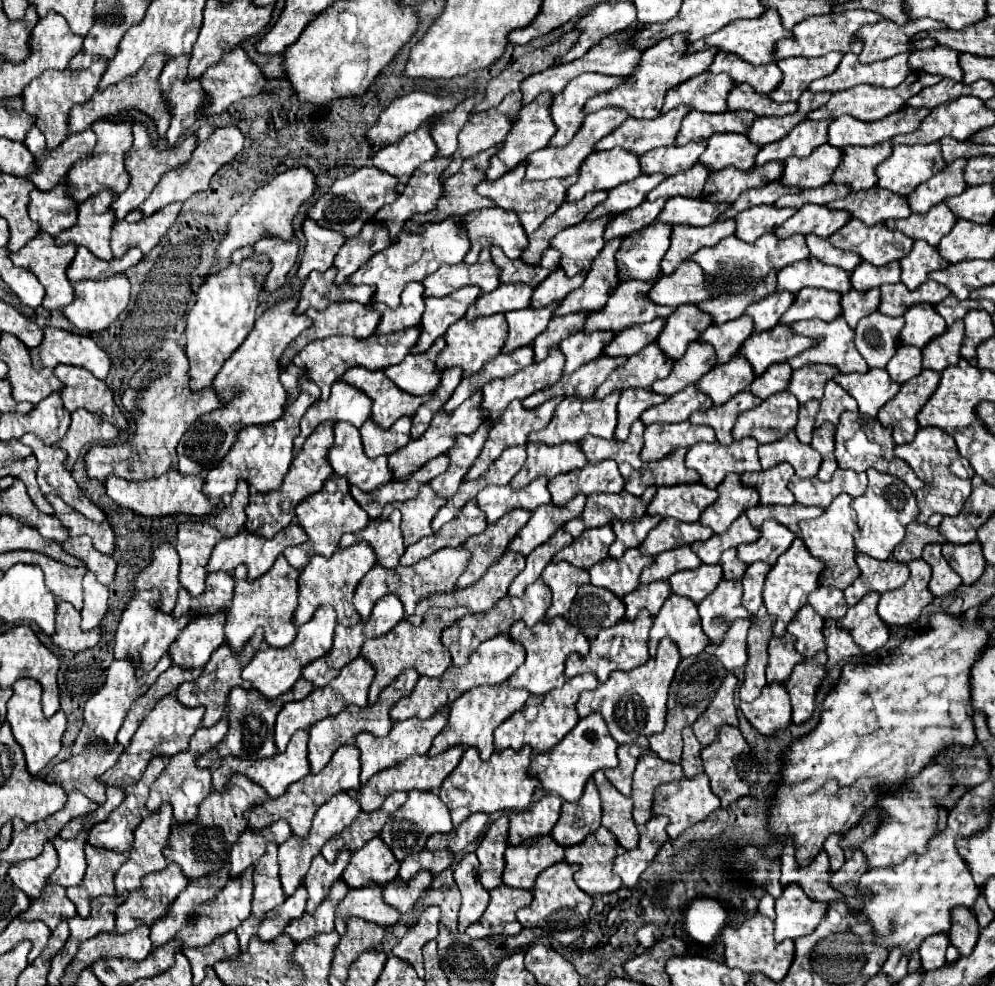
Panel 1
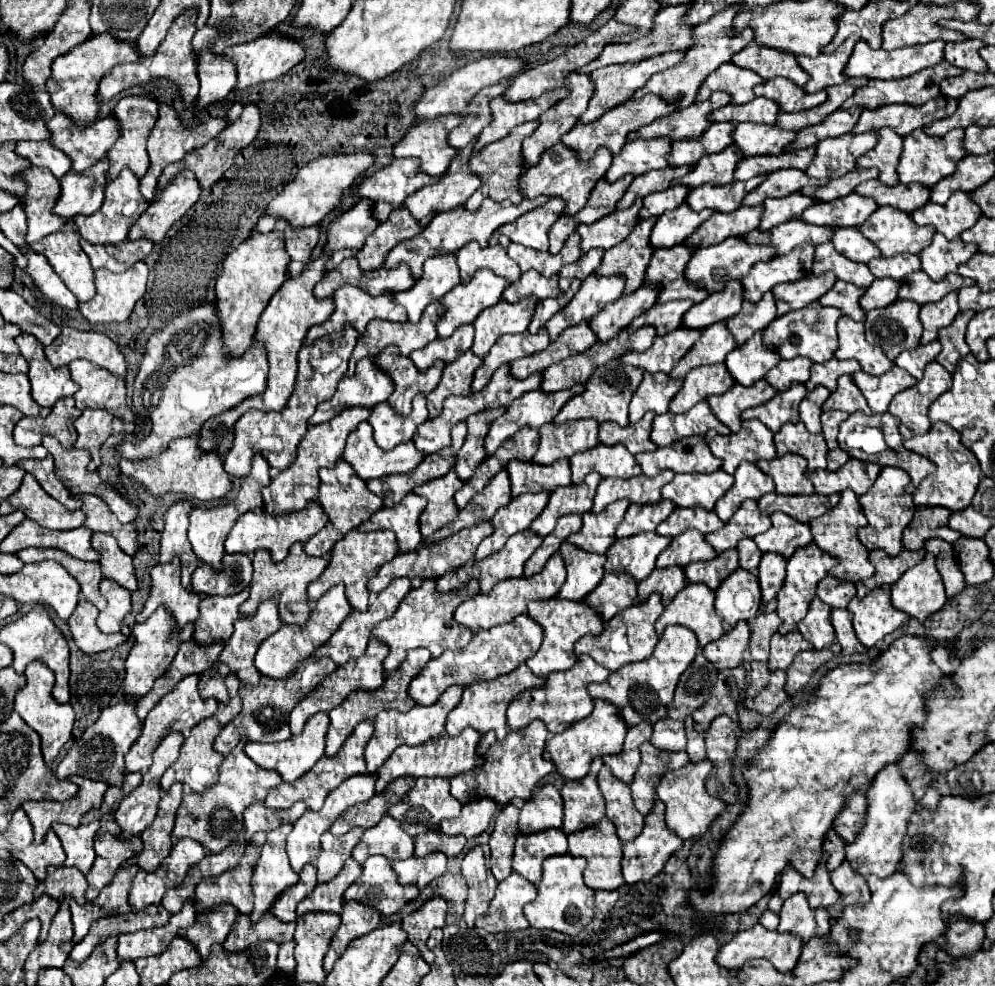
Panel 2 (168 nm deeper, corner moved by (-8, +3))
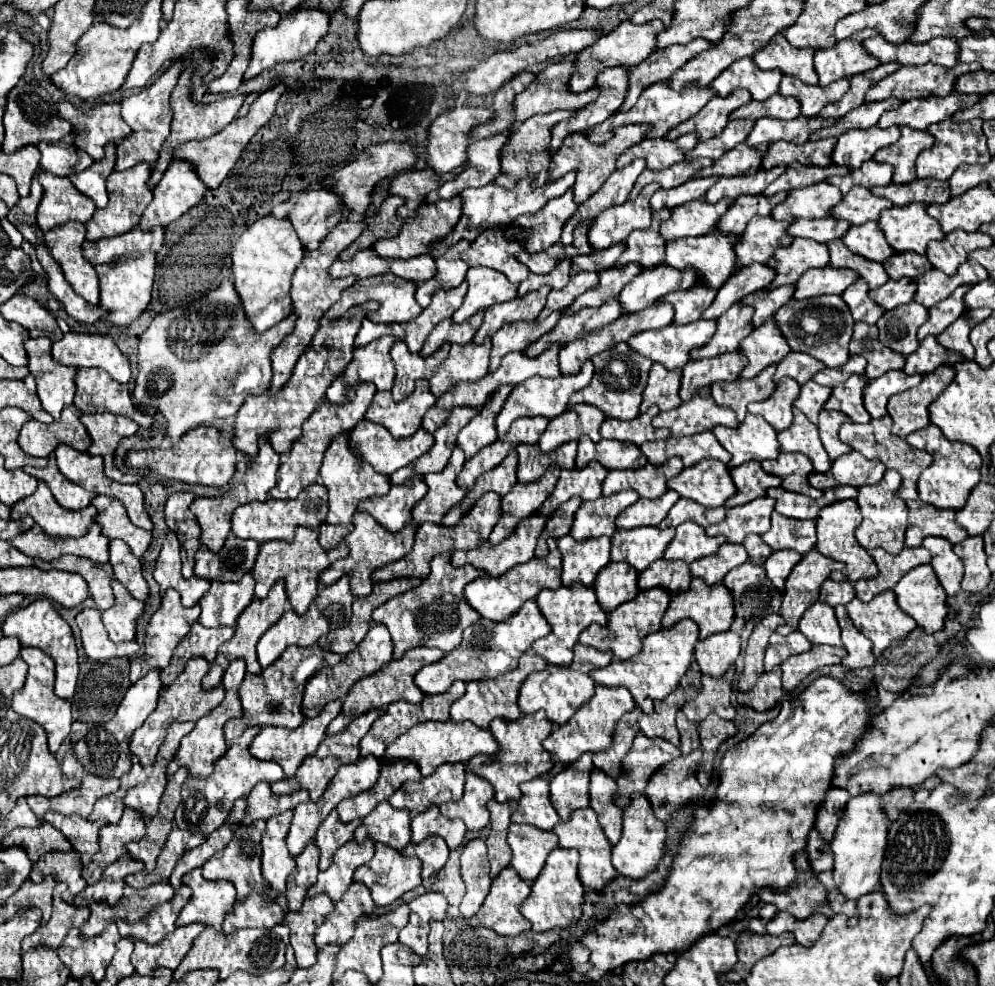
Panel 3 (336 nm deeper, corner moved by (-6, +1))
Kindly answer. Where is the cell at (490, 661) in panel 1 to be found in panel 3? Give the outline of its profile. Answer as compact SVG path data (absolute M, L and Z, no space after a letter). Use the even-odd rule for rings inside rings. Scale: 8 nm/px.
M535 599L525 601L517 613L507 617L507 621L487 621L481 617L475 625L471 625L463 631L461 647L451 651L443 661L437 661L437 663L423 667L415 675L415 683L423 693L437 695L437 693L445 693L453 685L453 681L457 681L457 679L469 683L475 679L497 677L501 673L515 669L519 657L531 647L531 643L535 639L549 635L549 633L551 633L551 625L547 623L543 613L539 611Z

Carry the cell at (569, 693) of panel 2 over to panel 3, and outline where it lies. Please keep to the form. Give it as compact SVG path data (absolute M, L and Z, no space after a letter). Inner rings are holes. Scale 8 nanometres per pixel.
M575 645L575 659L569 667L557 667L557 665L547 665L543 671L535 671L531 673L523 685L521 685L521 693L519 693L519 707L523 713L535 713L539 709L543 709L547 713L547 719L553 723L567 723L567 719L587 701L591 699L593 691L595 691L595 681L591 679L591 671L605 667L611 663L613 653L611 651L599 651L591 645Z

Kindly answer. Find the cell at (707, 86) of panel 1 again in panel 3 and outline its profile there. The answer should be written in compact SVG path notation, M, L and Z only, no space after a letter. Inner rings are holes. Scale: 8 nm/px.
M743 57L739 61L735 61L731 67L727 67L713 83L711 87L721 95L727 97L731 95L737 87L749 89L755 101L765 101L771 95L775 95L779 91L779 81L781 81L783 73L779 69L771 69L771 71L761 71L753 59Z

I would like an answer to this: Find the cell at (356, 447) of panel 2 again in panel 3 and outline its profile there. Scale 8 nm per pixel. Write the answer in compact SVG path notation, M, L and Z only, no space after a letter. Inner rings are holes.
M361 421L351 431L351 447L361 455L363 461L373 465L373 469L383 475L391 475L397 469L409 465L411 461L415 461L417 457L427 453L431 449L431 445L433 445L433 437L423 427L411 437L391 437L391 433L387 433L387 429L383 429L383 425L375 425L371 421Z

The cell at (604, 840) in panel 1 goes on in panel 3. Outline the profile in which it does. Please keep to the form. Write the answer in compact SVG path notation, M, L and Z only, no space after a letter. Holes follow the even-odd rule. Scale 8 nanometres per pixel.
M589 807L587 809L577 809L575 813L571 813L569 821L559 821L559 825L555 825L553 829L559 837L559 845L561 847L571 847L571 849L577 849L579 851L579 879L585 887L589 889L603 889L617 873L615 873L615 867L611 865L611 843L607 841L605 833L601 831L601 825L595 817L595 811L591 811Z

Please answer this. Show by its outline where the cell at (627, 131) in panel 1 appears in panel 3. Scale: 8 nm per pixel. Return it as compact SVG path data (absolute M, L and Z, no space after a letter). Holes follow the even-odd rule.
M735 89L729 97L715 97L695 117L691 117L691 121L679 125L679 129L673 129L667 139L677 139L685 133L699 133L701 141L717 137L727 127L729 115L749 101L751 93L747 89Z

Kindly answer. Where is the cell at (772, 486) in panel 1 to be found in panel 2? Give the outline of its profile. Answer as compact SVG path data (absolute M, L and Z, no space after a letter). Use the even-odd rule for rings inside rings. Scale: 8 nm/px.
M783 455L773 461L755 463L765 475L773 477L777 495L809 495L813 485L807 473L807 461L799 455Z

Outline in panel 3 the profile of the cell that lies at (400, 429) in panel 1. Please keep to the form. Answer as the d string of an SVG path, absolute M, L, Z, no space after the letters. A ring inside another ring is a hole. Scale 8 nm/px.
M419 379L419 383L415 383L415 391L403 401L395 401L391 391L377 391L365 419L387 427L393 437L409 437L421 427L423 415L435 401L429 381Z

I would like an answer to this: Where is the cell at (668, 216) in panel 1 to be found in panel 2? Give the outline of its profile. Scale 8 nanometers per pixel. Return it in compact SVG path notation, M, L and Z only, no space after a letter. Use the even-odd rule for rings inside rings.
M735 181L735 183L729 183L729 185L707 183L705 187L691 189L685 203L693 211L713 209L713 211L719 211L719 213L731 213L737 207L741 207L741 201L743 201L745 195L747 195L745 183L741 183L741 181Z

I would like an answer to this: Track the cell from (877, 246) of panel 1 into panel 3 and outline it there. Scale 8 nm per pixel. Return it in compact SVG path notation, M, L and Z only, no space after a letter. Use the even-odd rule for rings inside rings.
M925 203L885 209L879 217L879 227L895 251L915 251L919 255L925 255L929 241L945 237L941 225L927 215Z

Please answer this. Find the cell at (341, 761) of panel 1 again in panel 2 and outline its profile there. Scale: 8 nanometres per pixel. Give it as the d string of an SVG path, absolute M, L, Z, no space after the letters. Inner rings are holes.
M361 721L355 731L351 733L351 737L345 741L345 745L341 747L341 751L337 753L337 759L329 759L329 757L321 757L315 767L311 771L307 771L301 779L297 779L295 783L291 783L287 789L283 789L283 785L275 787L273 791L269 791L267 795L267 801L265 805L271 807L271 809L289 809L293 803L297 801L303 801L307 805L307 809L311 811L319 811L325 797L335 789L339 787L345 779L349 779L349 775L365 775L367 769L365 769L365 759L363 759L363 749L365 745L369 743L373 735L373 721Z

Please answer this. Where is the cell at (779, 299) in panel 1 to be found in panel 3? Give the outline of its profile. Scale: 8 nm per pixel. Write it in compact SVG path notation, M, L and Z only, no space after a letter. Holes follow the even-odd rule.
M821 267L821 269L807 269L803 277L797 281L797 291L793 299L801 301L807 297L817 295L841 295L851 283L859 279L859 273L853 269L833 269L833 267Z

